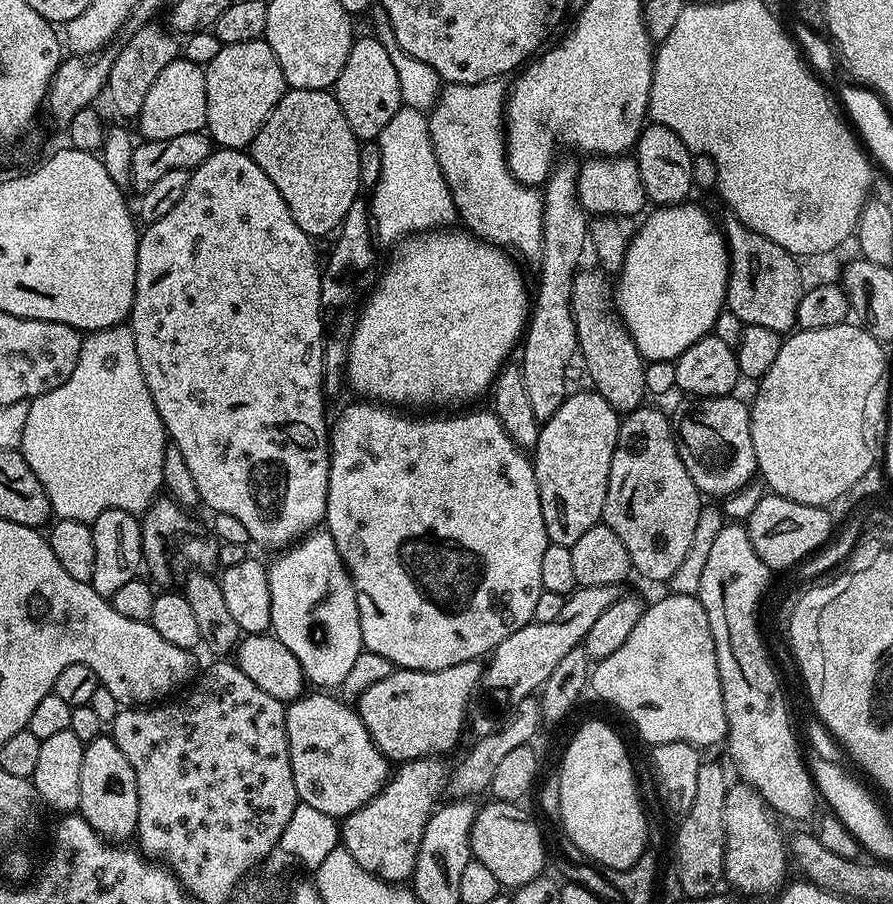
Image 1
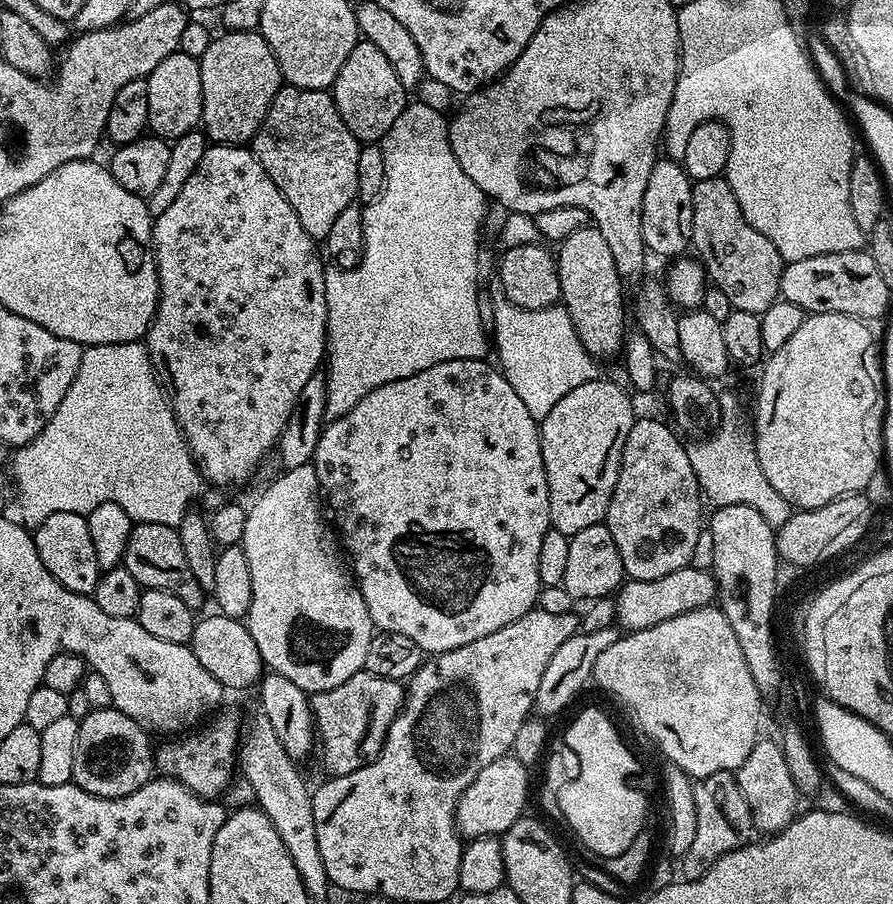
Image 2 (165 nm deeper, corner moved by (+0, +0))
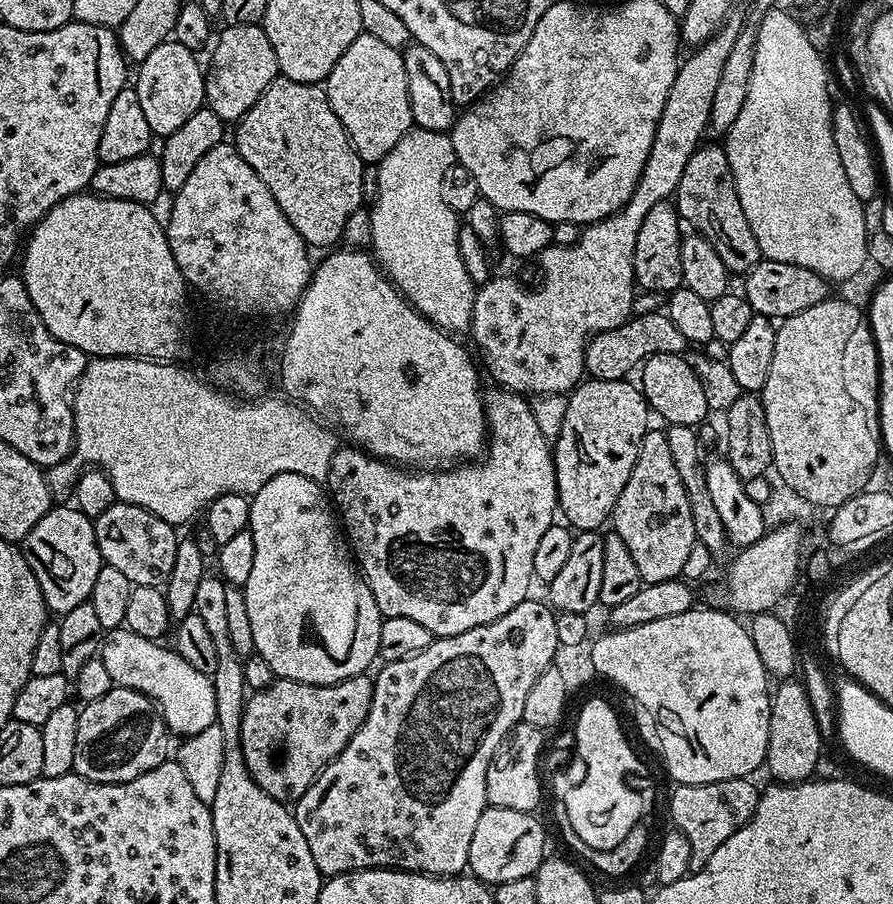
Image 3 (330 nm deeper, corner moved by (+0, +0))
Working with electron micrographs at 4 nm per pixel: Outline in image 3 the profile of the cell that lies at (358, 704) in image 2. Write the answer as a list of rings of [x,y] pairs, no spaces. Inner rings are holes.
[[[368,674],[351,676],[336,684],[307,684],[297,680],[273,679],[269,688],[253,691],[245,699],[244,713],[240,715],[240,746],[244,765],[250,770],[254,782],[262,786],[270,798],[281,802],[295,802],[310,790],[320,772],[354,738],[354,734],[366,722],[366,714],[372,701],[373,677]]]

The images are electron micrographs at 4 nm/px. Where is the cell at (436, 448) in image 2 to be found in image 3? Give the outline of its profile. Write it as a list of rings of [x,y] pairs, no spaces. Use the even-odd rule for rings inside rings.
[[[492,386],[483,393],[484,419],[486,421],[486,451],[482,458],[475,462],[464,462],[459,466],[449,467],[447,470],[409,470],[404,466],[397,466],[386,460],[377,460],[375,456],[355,447],[337,447],[330,474],[326,481],[327,491],[330,493],[331,503],[342,521],[342,532],[350,545],[350,551],[362,573],[364,581],[370,586],[374,594],[374,602],[378,602],[381,617],[410,618],[432,632],[433,637],[457,636],[466,630],[474,630],[478,626],[486,626],[502,614],[510,614],[514,606],[529,599],[528,592],[534,585],[534,554],[538,551],[538,542],[542,534],[546,534],[548,527],[558,516],[558,501],[556,499],[556,461],[554,450],[549,437],[542,434],[538,421],[534,419],[531,403],[521,393],[510,392],[506,388]]]

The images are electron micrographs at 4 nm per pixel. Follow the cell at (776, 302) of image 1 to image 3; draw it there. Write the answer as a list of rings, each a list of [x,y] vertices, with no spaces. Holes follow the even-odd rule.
[[[719,143],[707,144],[697,147],[690,162],[686,162],[686,170],[682,170],[682,182],[678,182],[674,197],[676,210],[681,221],[689,220],[696,227],[693,229],[718,250],[718,258],[722,258],[729,273],[747,274],[762,259],[758,238],[754,238],[754,230],[746,222],[728,156]]]

